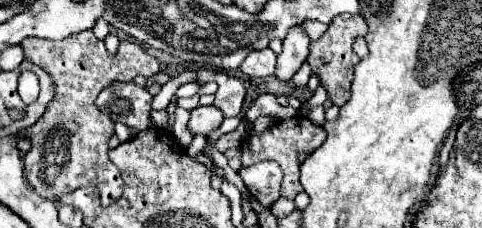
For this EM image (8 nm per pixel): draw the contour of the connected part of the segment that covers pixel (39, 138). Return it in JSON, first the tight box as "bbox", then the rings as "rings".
{"bbox":[22,30,160,206],"rings":[[[92,30],[72,34],[60,42],[26,38],[22,48],[26,60],[46,70],[56,84],[56,96],[44,116],[32,128],[22,130],[32,142],[32,150],[24,156],[26,182],[46,200],[58,200],[80,186],[96,186],[102,190],[102,204],[110,206],[122,196],[124,182],[108,158],[108,138],[114,134],[114,122],[102,112],[96,112],[94,100],[114,80],[132,82],[138,74],[152,78],[160,70],[158,60],[128,38],[120,42],[118,54],[112,58]]]}

